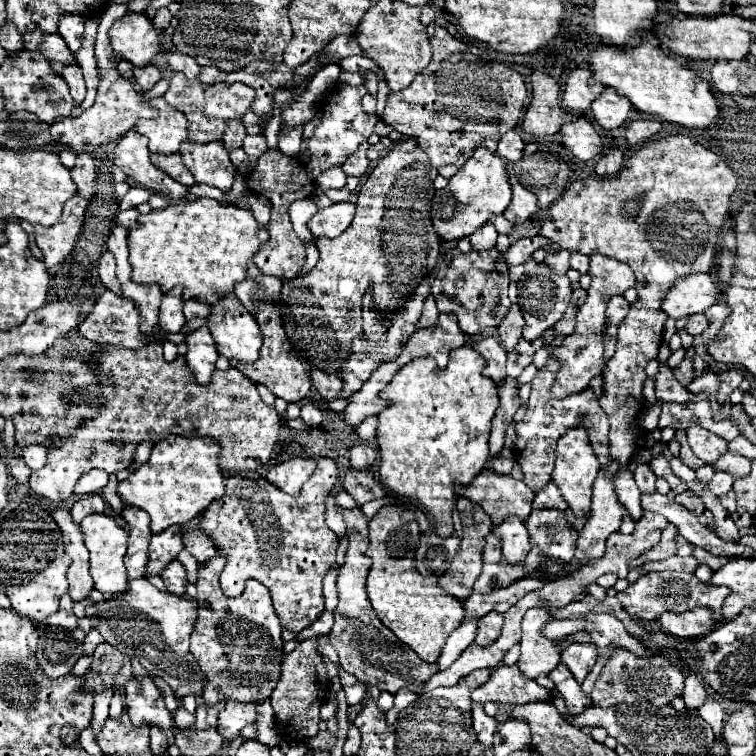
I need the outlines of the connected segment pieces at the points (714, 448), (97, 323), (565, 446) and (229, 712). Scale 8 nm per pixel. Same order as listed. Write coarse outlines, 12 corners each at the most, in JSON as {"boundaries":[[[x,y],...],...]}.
{"boundaries":[[[699,425],[687,429],[693,453],[709,465],[727,451],[725,441]],[[103,291],[79,333],[93,343],[139,349],[145,339],[129,299]],[[587,429],[557,443],[553,481],[579,517],[589,517],[599,461]],[[225,701],[217,729],[227,741],[257,719],[255,703]]]}

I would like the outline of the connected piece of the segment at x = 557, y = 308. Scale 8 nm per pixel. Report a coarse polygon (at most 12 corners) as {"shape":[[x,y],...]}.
{"shape":[[533,259],[517,283],[523,337],[563,317],[571,281]]}

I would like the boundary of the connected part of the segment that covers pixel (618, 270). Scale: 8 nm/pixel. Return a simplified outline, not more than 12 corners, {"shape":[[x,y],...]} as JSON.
{"shape":[[593,255],[575,333],[551,355],[551,395],[583,391],[603,365],[607,301],[635,287],[631,267]]}

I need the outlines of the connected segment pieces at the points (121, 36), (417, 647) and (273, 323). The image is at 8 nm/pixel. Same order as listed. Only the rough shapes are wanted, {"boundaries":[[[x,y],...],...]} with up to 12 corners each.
{"boundaries":[[[127,13],[109,29],[115,55],[143,67],[159,53],[145,15]],[[397,505],[369,521],[369,601],[423,661],[463,621],[415,569],[419,523]],[[249,261],[235,297],[259,323],[255,363],[237,369],[299,403],[311,377],[281,319],[283,279]]]}

